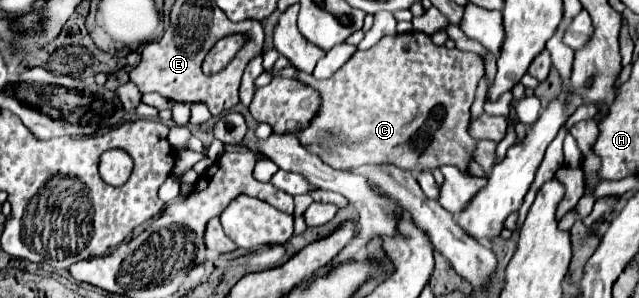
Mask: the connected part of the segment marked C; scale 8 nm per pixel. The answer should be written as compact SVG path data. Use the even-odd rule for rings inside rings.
M423 32L384 36L373 48L355 52L329 80L317 80L311 74L297 72L296 79L319 90L323 104L321 114L307 130L299 134L301 144L317 154L325 164L393 164L409 172L433 170L443 164L453 164L467 172L467 162L477 140L469 138L467 126L471 120L471 104L475 98L477 84L483 76L481 58L473 52L463 50L439 50L431 37ZM331 136L341 140L325 148L325 138Z

